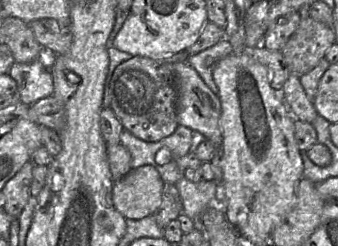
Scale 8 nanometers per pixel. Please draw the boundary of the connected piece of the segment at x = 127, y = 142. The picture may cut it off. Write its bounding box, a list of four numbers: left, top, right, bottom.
[120,125,192,184]

